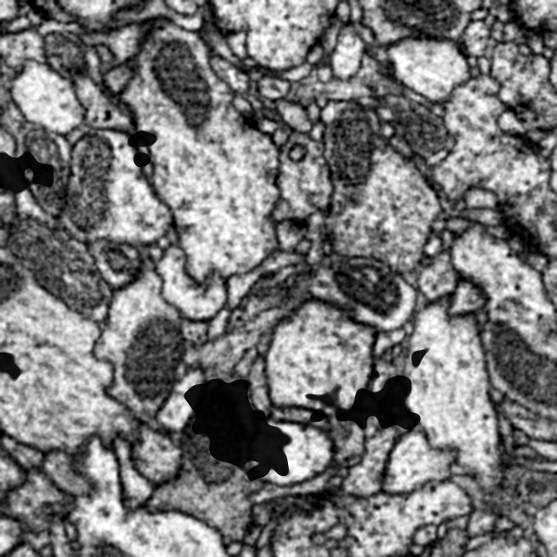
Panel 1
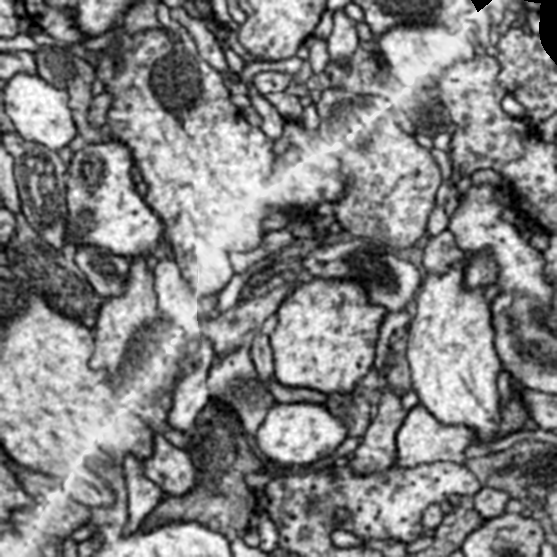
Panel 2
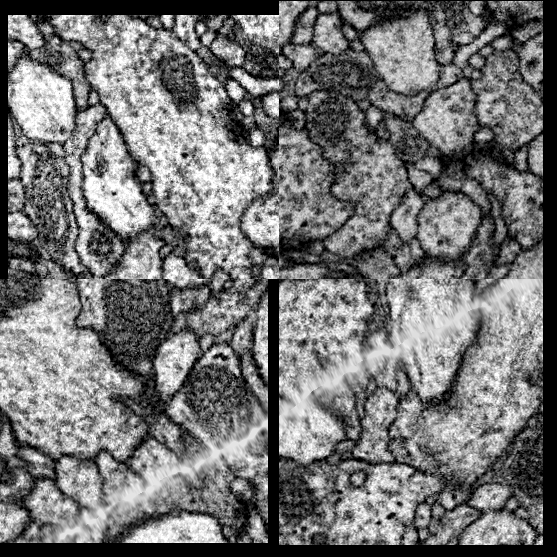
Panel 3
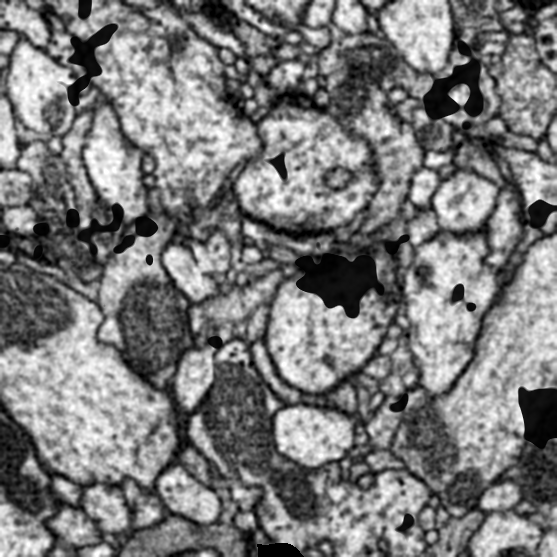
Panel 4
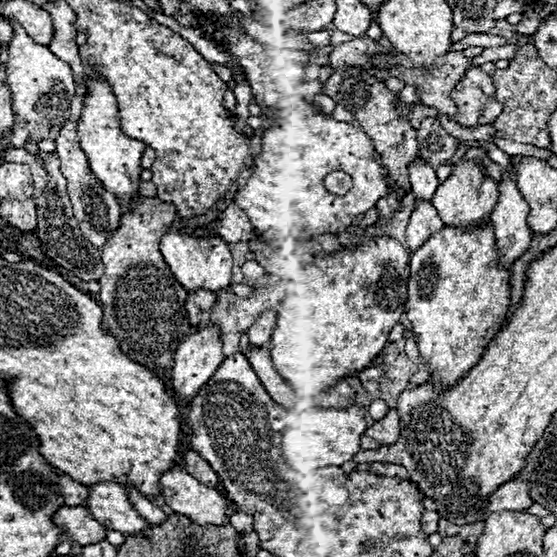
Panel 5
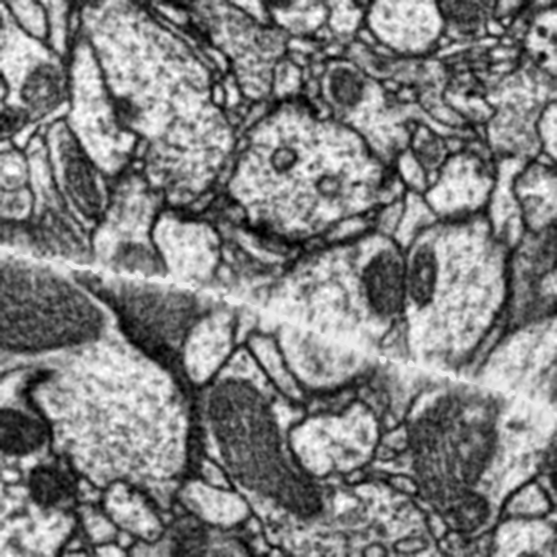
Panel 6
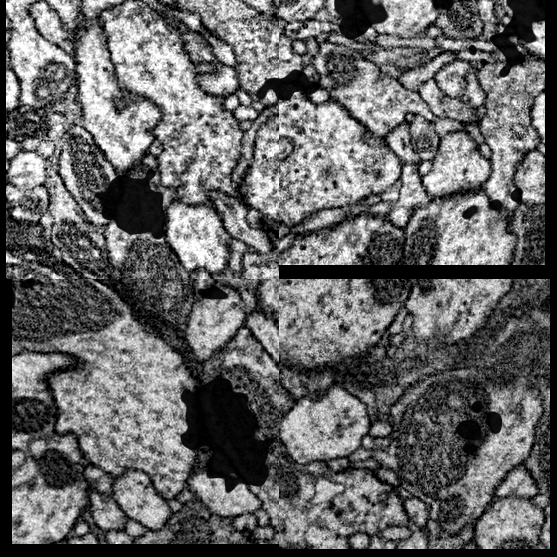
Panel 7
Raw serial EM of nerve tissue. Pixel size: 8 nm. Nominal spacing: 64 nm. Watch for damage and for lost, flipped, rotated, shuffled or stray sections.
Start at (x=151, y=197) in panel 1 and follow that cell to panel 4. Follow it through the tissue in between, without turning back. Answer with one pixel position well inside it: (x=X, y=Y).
(x=114, y=167)

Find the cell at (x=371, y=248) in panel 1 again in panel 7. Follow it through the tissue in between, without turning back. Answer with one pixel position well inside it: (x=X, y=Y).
(x=379, y=102)

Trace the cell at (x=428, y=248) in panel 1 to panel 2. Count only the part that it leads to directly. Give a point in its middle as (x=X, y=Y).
(x=438, y=221)

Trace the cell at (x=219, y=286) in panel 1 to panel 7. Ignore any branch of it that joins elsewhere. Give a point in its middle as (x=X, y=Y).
(x=196, y=233)

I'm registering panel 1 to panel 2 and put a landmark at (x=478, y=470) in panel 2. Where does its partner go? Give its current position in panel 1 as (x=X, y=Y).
(x=474, y=488)

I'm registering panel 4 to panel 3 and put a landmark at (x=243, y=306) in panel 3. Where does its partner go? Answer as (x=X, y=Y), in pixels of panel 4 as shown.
(x=258, y=305)

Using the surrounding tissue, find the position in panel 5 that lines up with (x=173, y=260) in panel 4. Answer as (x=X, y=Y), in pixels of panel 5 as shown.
(x=172, y=254)

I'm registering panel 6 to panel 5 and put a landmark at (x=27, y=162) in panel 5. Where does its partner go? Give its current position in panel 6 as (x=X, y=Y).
(x=18, y=153)

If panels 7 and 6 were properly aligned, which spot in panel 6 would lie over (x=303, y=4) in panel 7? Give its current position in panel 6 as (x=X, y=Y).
(x=308, y=15)

